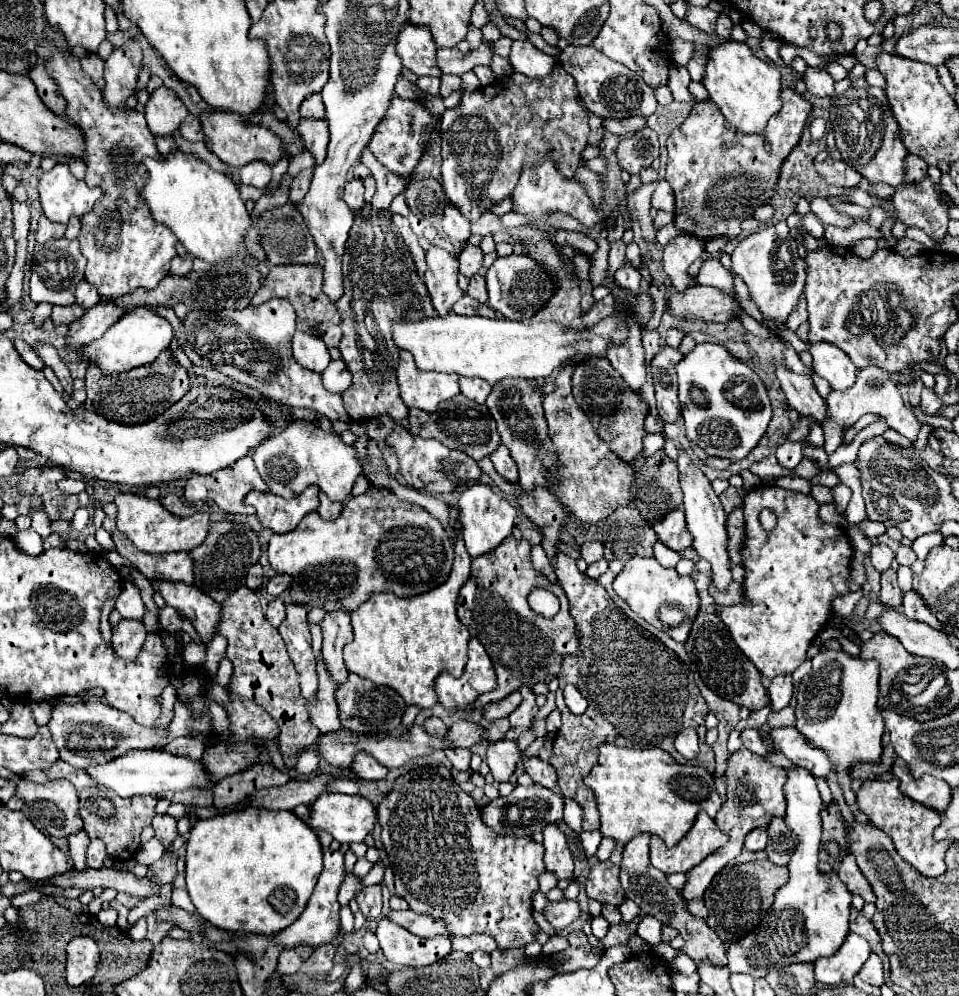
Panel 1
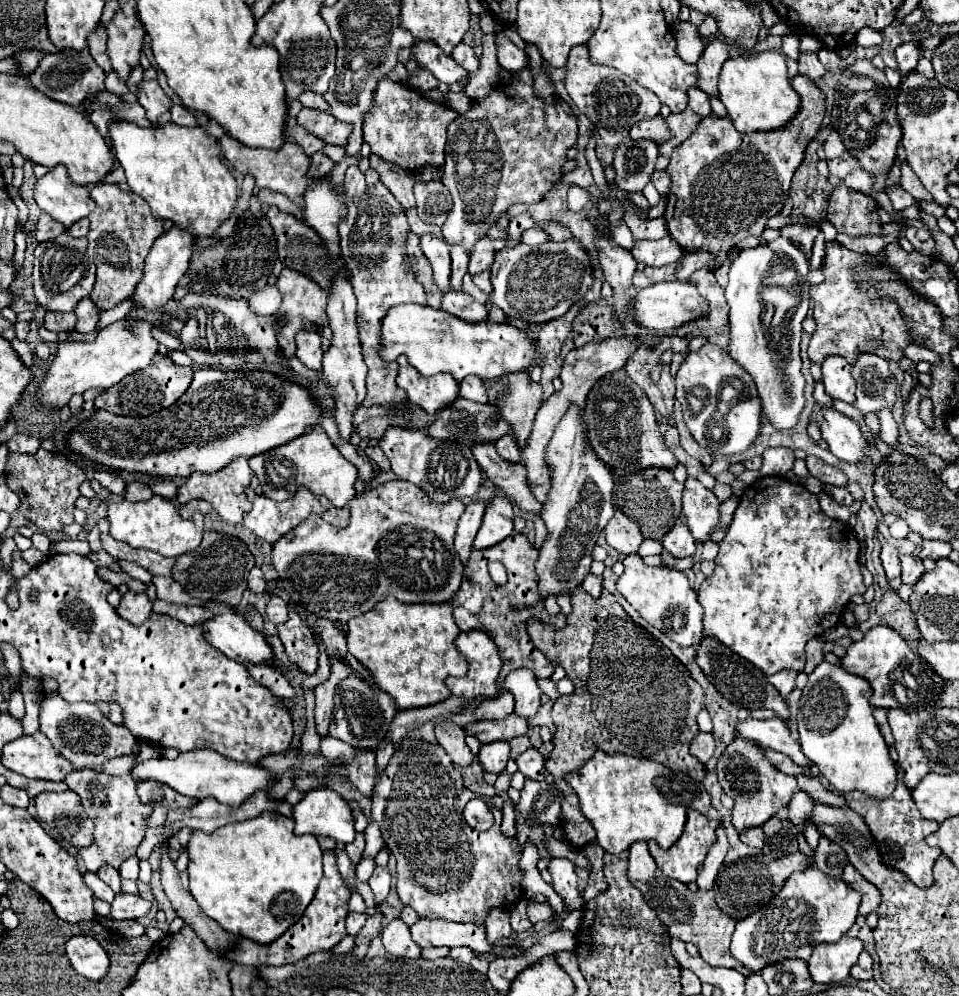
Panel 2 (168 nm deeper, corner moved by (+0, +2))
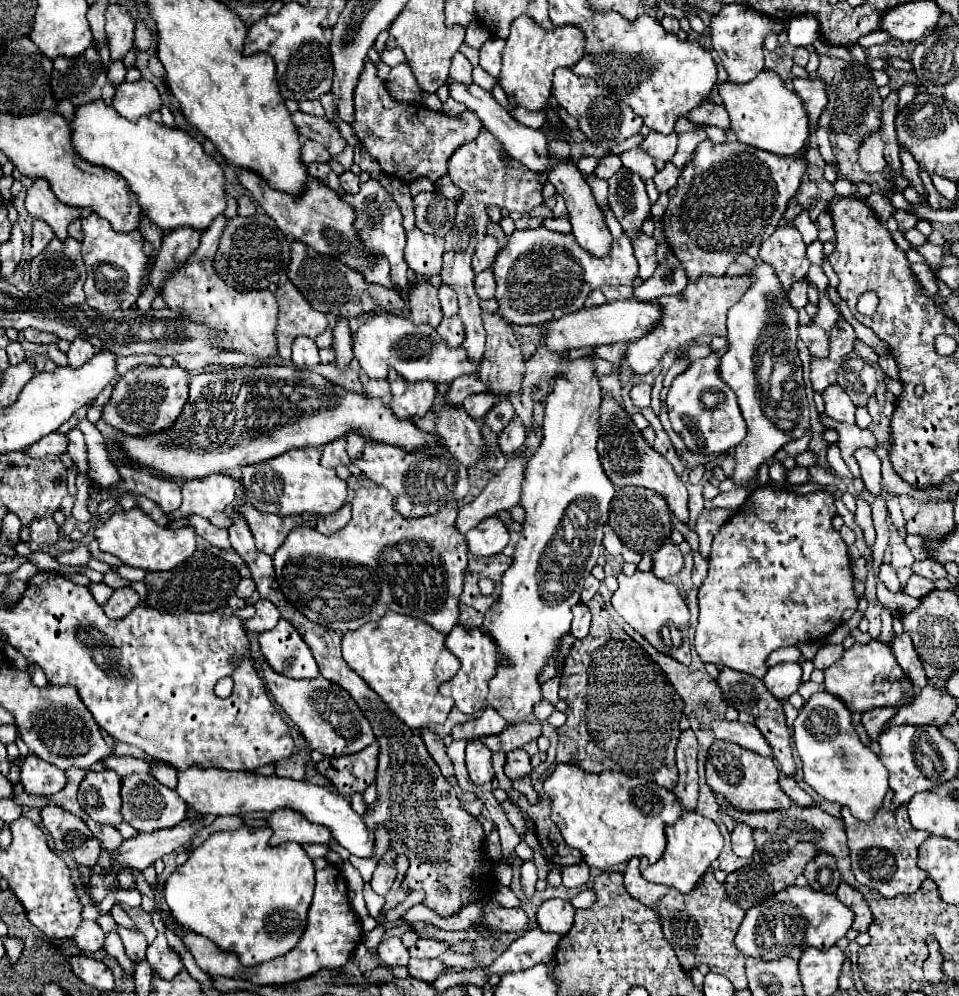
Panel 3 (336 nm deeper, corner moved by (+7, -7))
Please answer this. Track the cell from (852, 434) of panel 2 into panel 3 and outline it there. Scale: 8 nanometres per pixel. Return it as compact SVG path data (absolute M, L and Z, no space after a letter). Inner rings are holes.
M857 449L853 453L853 457L857 459L859 463L859 469L861 469L861 479L865 483L865 489L873 495L881 495L881 463L879 463L879 457L875 455L875 451L871 449Z

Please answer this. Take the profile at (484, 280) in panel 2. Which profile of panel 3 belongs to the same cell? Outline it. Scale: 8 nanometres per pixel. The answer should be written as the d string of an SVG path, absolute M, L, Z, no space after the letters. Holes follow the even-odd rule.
M491 269L479 273L475 277L475 291L477 291L477 297L479 299L493 299L495 295L495 279L493 279L493 273Z

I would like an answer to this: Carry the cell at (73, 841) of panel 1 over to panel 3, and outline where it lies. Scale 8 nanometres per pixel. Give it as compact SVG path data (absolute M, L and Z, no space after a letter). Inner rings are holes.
M117 925L115 931L119 933L119 937L121 937L123 945L125 945L127 957L129 957L131 961L135 961L135 963L143 961L143 959L145 959L145 949L147 949L147 941L145 941L143 933L141 933L141 931L129 931L129 929L123 927L123 925Z

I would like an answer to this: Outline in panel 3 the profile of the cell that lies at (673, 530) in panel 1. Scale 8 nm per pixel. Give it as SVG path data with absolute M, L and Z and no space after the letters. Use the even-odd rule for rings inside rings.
M667 543L659 551L653 553L653 573L661 579L675 577L683 567L683 555L679 551L679 545Z

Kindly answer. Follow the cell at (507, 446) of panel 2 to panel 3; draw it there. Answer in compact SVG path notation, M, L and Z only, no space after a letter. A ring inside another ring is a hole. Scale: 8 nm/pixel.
M513 419L511 425L507 425L507 429L503 429L503 433L499 435L499 449L505 457L511 457L523 443L525 443L525 427L519 419Z

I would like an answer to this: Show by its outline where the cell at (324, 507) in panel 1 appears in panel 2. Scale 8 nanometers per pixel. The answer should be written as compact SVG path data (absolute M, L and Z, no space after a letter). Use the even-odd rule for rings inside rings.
M328 506L328 510L322 514L322 518L324 518L328 524L332 524L332 526L344 528L344 526L348 526L348 520L350 520L350 510L348 510L348 506L344 506L344 508Z

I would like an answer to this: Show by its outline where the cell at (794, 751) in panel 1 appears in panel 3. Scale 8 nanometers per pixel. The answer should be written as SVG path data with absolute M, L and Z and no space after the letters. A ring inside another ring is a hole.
M721 719L721 721L713 723L713 731L715 731L717 739L737 743L737 745L741 745L741 747L757 753L757 755L773 759L773 751L771 751L769 741L763 737L763 733L755 725L739 723L739 721L729 723L729 721Z

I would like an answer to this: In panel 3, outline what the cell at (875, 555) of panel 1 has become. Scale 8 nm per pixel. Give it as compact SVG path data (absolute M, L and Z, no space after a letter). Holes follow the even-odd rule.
M883 563L883 565L881 565L881 571L879 571L879 579L885 583L885 587L887 587L891 593L901 591L901 583L899 583L899 579L897 579L897 573L895 573L893 565Z

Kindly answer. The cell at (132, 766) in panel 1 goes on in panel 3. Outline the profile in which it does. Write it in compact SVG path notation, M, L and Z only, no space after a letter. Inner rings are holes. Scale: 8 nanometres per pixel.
M191 765L185 771L177 771L177 789L179 797L197 811L199 815L241 815L251 811L275 811L283 807L291 807L299 813L303 813L309 821L325 825L331 829L335 841L343 845L351 855L357 857L371 857L375 839L367 831L367 827L361 821L361 815L351 809L351 803L343 799L341 795L331 793L325 787L307 783L307 781L295 781L285 777L265 777L251 771L223 771L217 767L199 767Z

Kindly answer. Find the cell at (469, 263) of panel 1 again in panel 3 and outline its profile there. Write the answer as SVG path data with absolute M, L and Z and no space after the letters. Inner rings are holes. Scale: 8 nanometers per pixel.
M489 237L483 239L483 243L479 243L475 255L473 255L473 271L475 273L481 273L485 269L491 267L491 263L495 261L495 255L499 253L499 243L495 241L495 237Z

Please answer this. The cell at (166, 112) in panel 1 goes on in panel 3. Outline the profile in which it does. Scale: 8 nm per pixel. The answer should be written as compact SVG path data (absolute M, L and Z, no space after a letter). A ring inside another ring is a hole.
M139 79L135 83L121 83L115 93L115 111L129 121L139 121L143 115L151 115L161 109L161 97L153 83Z

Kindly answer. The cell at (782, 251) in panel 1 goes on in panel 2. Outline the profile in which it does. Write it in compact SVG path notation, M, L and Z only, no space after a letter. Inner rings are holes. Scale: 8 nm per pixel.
M776 238L776 240L768 242L768 246L742 250L730 266L730 280L726 286L726 300L730 306L728 354L734 358L734 362L738 362L738 366L742 366L754 378L758 398L762 402L762 414L770 420L770 424L776 430L794 428L804 410L804 404L806 404L806 398L804 398L806 380L800 370L802 358L798 356L800 354L802 320L806 318L806 312L810 308L810 298L806 292L808 290L806 274L808 274L808 262L802 256L802 252L790 240ZM776 264L794 266L794 270L800 274L800 284L804 286L804 296L790 320L782 320L778 326L764 326L762 324L762 312L764 312L762 280L768 274L768 270Z

